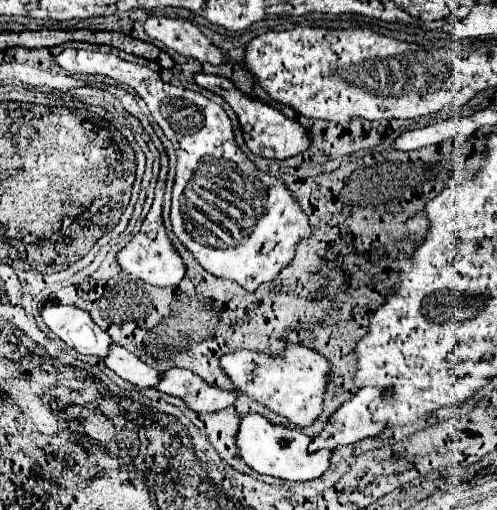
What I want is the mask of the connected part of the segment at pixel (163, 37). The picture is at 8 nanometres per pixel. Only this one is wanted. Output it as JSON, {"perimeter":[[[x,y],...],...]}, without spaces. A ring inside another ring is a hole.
{"perimeter":[[[156,16],[156,18],[148,18],[142,26],[150,38],[160,40],[166,48],[182,56],[190,56],[198,62],[208,62],[214,66],[234,62],[226,54],[222,54],[218,48],[214,48],[210,40],[188,20]]]}

